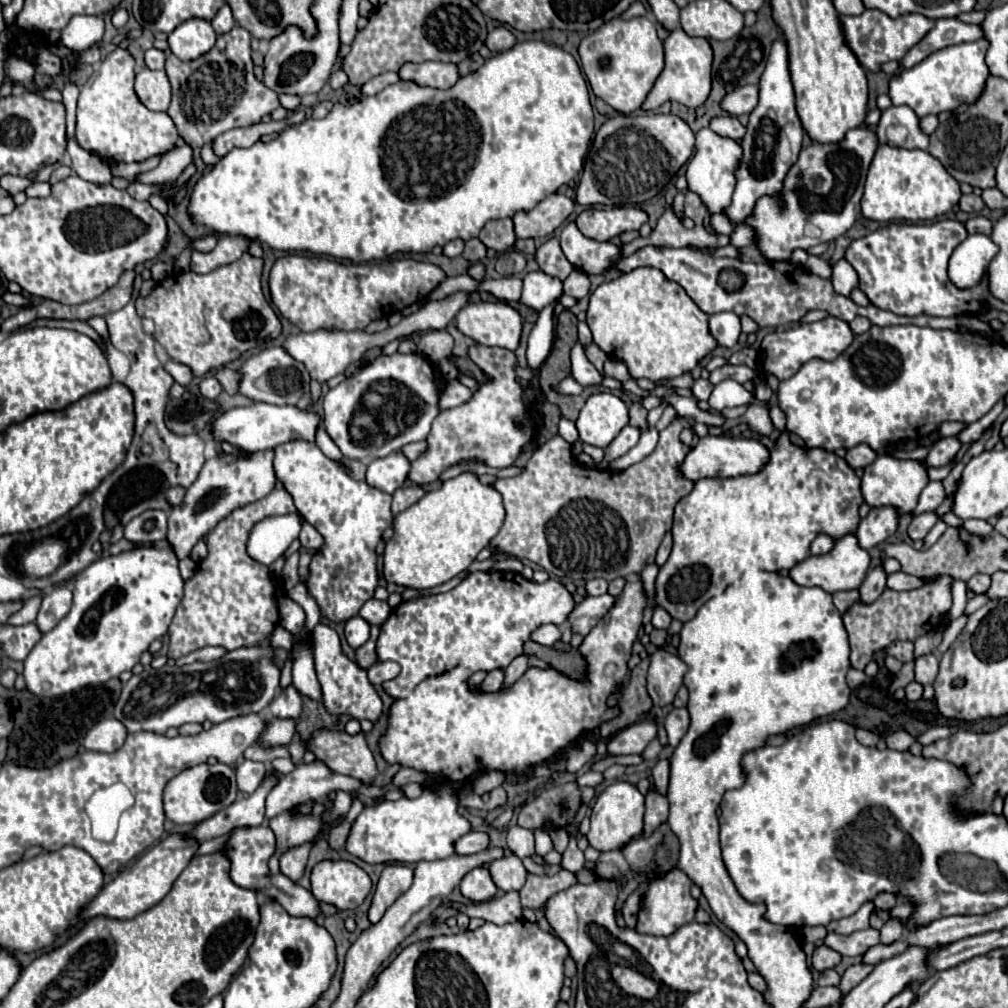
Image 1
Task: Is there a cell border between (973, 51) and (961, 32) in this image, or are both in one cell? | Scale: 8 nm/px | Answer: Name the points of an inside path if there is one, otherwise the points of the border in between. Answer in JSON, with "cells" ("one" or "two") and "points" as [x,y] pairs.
{"cells":"two","points":[[930,56],[937,53],[937,50],[941,50],[941,48],[962,44],[963,42],[974,42],[984,37]]}

